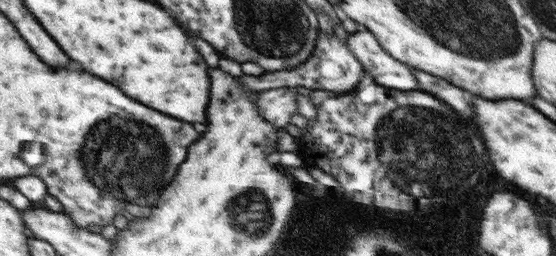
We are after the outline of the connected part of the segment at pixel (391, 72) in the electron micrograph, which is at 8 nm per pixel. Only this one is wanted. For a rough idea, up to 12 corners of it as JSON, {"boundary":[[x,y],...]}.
{"boundary":[[359,28],[346,44],[382,87],[420,90],[416,71]]}

